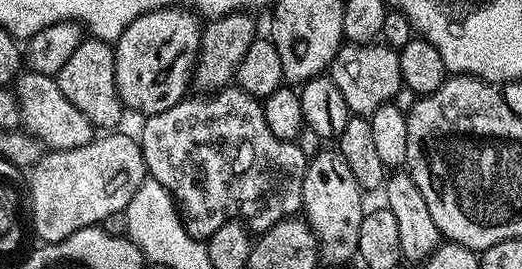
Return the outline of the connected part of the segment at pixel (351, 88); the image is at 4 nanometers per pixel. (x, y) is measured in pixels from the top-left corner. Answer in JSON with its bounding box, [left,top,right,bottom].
[327,42,403,117]

